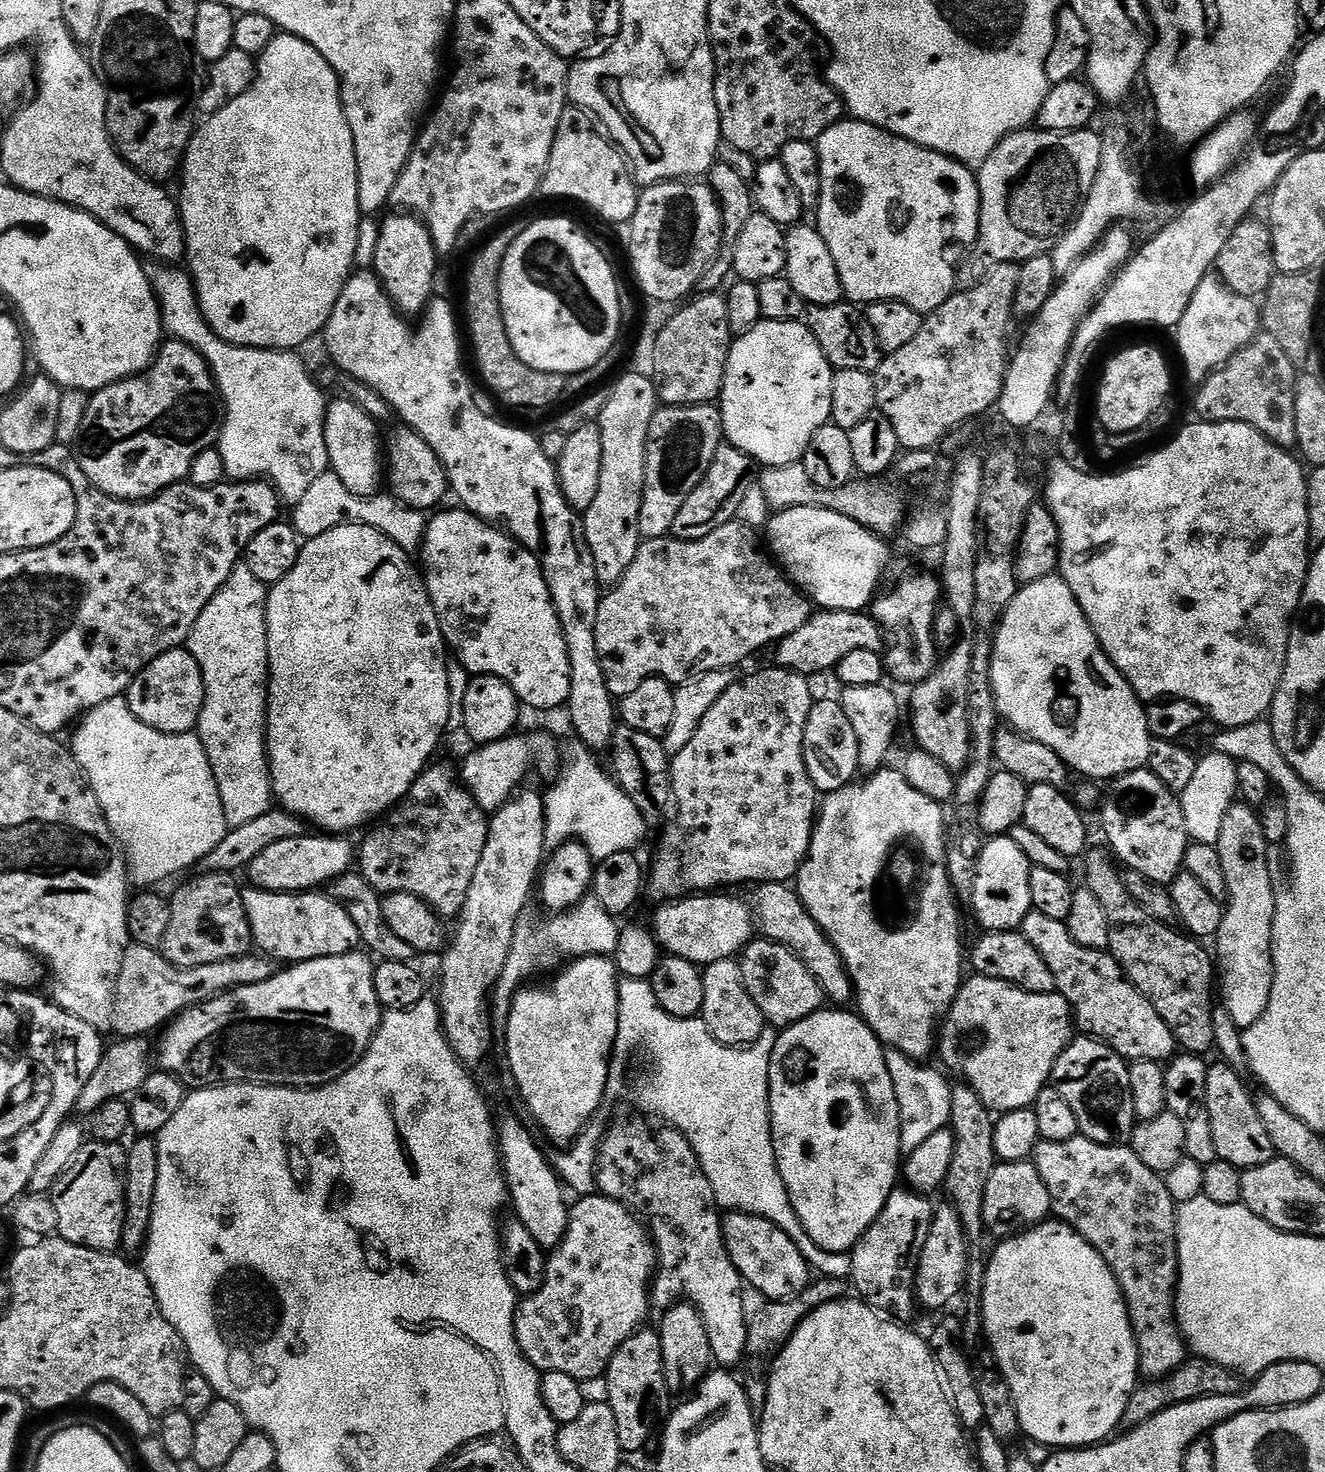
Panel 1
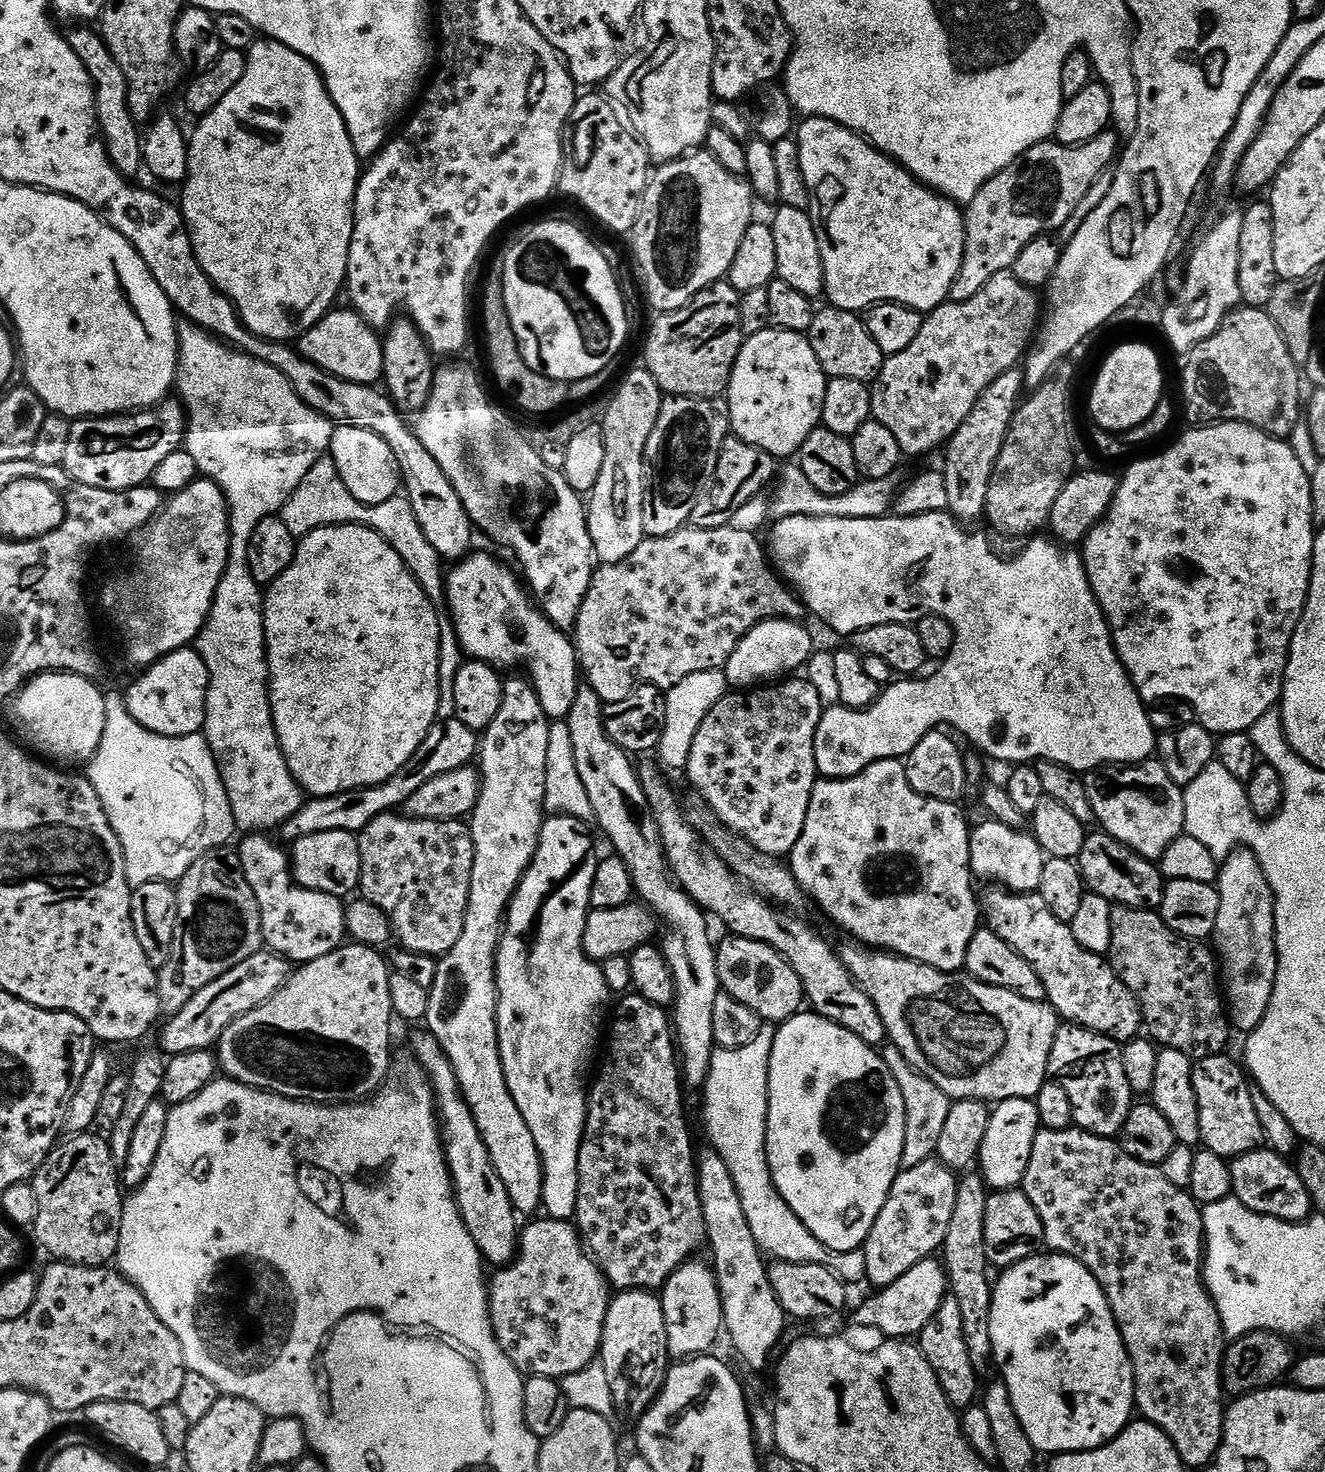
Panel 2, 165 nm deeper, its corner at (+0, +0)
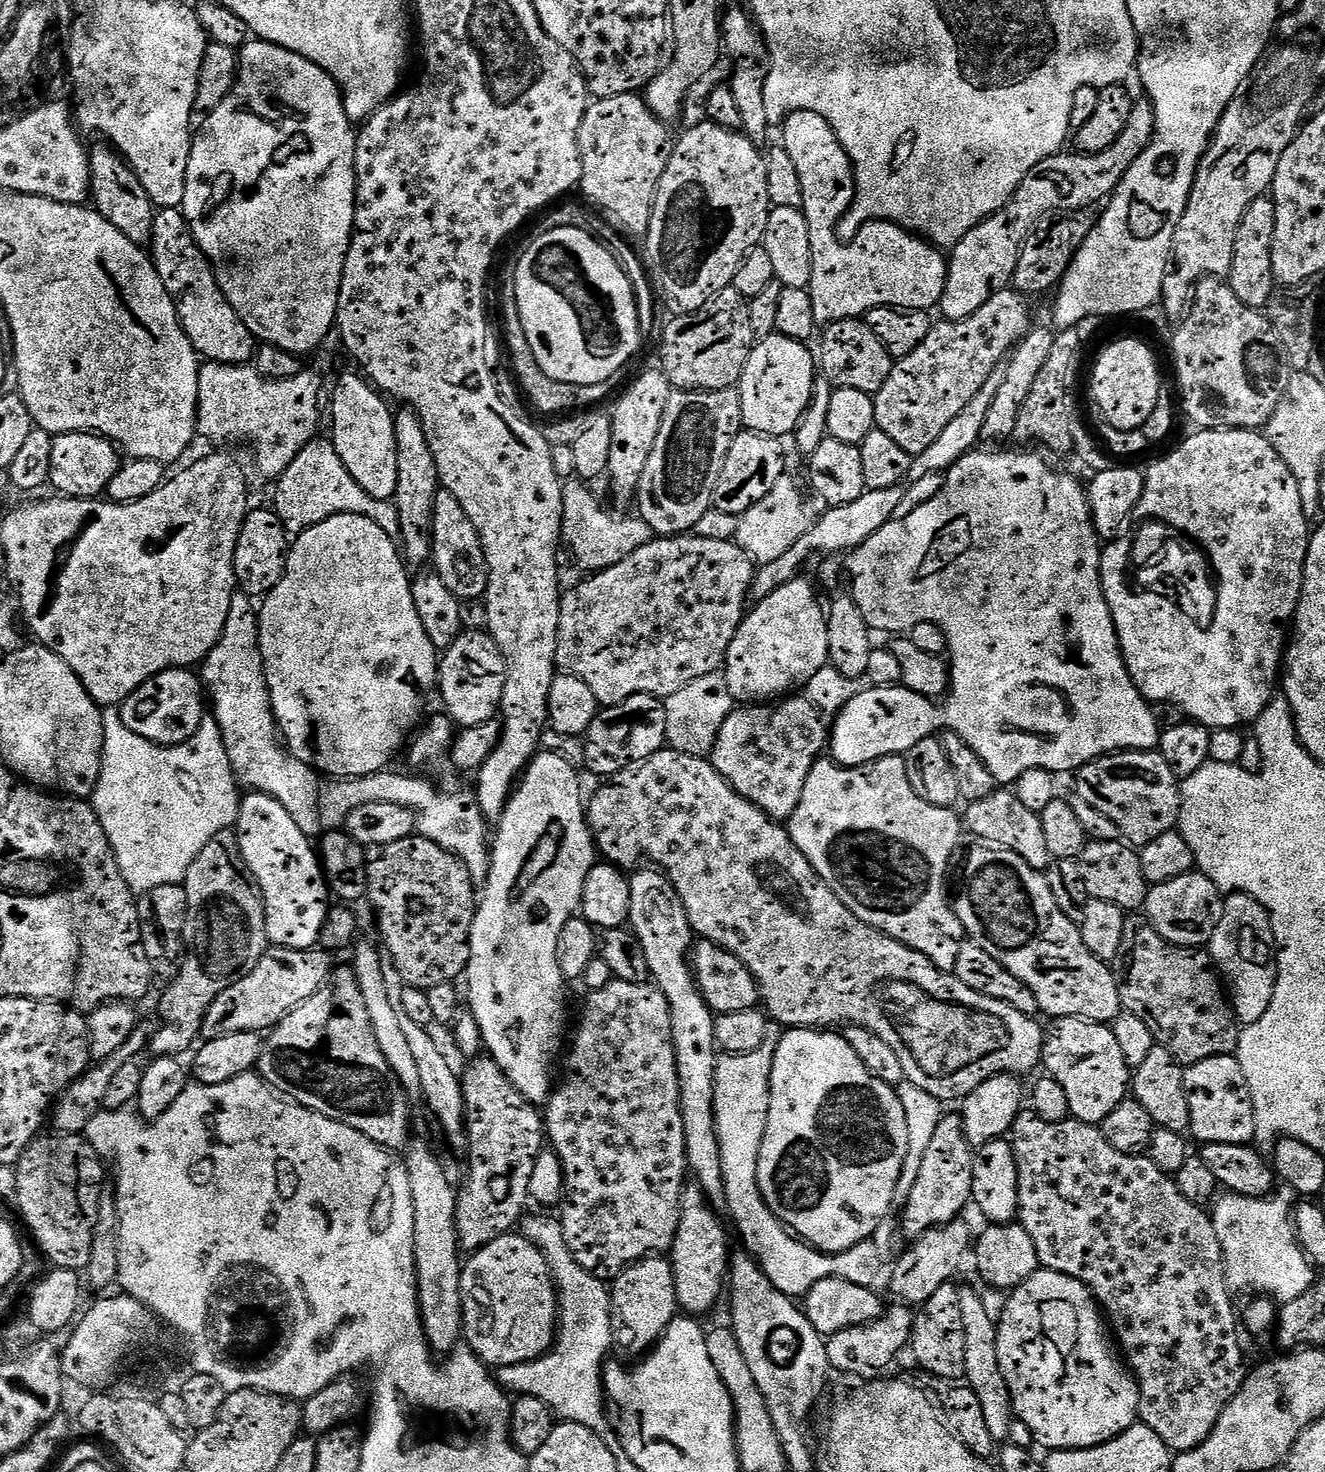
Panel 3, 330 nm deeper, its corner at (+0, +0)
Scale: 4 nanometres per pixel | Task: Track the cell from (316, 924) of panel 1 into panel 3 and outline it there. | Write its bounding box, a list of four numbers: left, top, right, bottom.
[234,792,330,950]

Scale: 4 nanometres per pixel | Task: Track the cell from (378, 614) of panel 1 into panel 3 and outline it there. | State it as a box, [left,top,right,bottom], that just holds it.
[259,514,438,778]

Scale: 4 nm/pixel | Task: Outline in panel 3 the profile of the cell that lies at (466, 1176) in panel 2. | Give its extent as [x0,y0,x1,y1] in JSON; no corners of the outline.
[381,953,466,1149]

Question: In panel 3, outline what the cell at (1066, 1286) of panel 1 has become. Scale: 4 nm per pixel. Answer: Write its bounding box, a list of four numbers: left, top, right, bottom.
[996,1270,1140,1450]

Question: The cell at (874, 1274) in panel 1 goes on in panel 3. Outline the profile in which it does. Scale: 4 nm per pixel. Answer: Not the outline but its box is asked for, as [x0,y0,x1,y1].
[898,1115,974,1242]

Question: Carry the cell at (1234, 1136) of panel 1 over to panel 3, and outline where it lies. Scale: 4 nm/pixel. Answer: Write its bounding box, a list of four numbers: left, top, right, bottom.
[1184,1055,1256,1145]

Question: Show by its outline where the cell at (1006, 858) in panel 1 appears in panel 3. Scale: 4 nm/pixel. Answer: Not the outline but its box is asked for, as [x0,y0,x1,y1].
[962,790,1052,869]

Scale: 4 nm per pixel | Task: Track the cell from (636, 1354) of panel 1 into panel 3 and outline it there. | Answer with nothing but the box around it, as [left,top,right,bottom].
[610,1254,677,1357]

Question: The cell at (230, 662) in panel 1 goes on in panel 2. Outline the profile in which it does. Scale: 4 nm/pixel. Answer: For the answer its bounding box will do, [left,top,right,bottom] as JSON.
[176,323,334,834]

